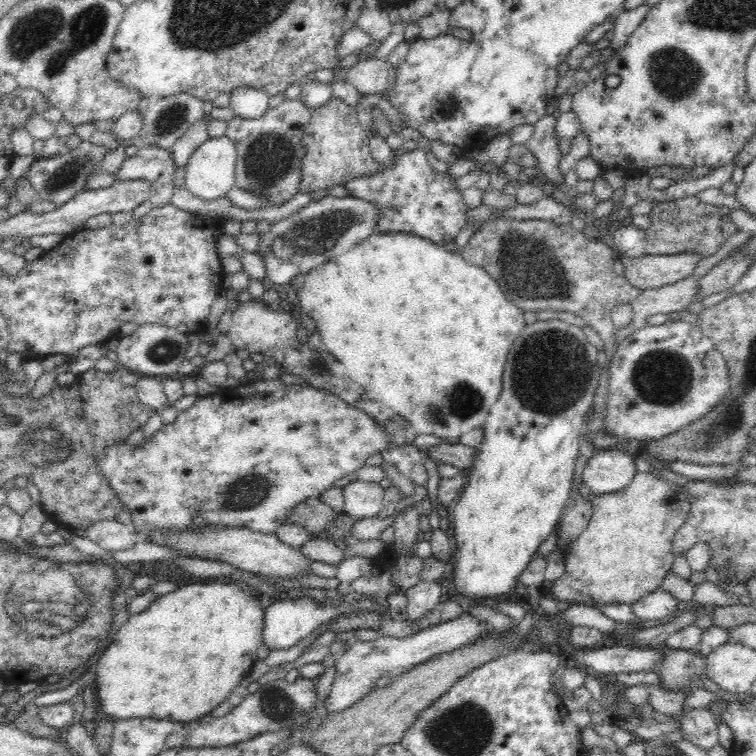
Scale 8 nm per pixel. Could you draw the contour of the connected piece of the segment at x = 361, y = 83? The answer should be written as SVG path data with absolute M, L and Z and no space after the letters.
M364 56L355 66L348 68L346 81L362 95L378 94L388 84L389 66L377 56Z

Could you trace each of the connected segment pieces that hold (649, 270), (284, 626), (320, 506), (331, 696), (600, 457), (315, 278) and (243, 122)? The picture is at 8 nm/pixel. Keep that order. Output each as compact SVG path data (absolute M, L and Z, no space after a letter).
M696 253L658 255L642 257L620 256L626 278L632 287L640 290L656 289L674 284L693 275L699 262L704 259Z
M310 597L297 599L272 599L266 602L264 608L263 644L271 651L274 649L289 649L312 630L316 630L322 622L326 622L336 615L336 609L330 603L315 602Z
M308 498L306 502L294 507L288 515L287 522L299 524L313 535L326 534L335 520L343 512L338 512L318 498Z
M464 613L458 618L441 622L440 624L428 627L427 629L421 629L417 634L408 636L408 638L383 637L379 635L377 639L370 642L355 640L348 645L344 652L338 655L333 684L330 687L328 695L326 695L326 709L328 710L328 713L324 715L324 717L330 716L330 714L338 714L338 712L350 708L352 704L356 704L356 702L365 698L371 690L376 689L375 684L379 683L379 680L382 677L388 675L394 676L400 669L410 669L412 666L426 662L429 657L435 656L436 654L450 652L450 650L456 650L456 648L460 648L460 646L466 646L468 642L474 642L476 638L488 634L491 630L492 628L482 624L474 615Z
M602 449L590 458L582 470L582 480L592 496L618 492L638 471L634 467L635 454L624 450Z
M375 232L353 248L330 258L320 268L297 276L296 288L292 288L298 297L300 312L306 313L316 323L315 331L319 334L322 348L332 354L338 362L344 364L346 374L362 384L372 400L382 403L394 410L402 419L412 424L418 434L432 434L438 438L458 438L472 429L481 428L488 416L488 410L500 396L502 386L502 368L506 364L506 354L514 338L524 328L524 311L508 301L500 292L498 284L480 266L474 266L464 261L460 251L448 252L439 244L428 241L409 233L379 233Z
M300 98L296 100L285 99L276 107L268 107L260 118L245 119L235 115L227 122L225 135L236 145L237 161L235 164L235 185L244 190L257 192L269 198L269 206L278 206L292 198L299 190L300 164L304 158L302 136L311 119L311 108L307 107Z

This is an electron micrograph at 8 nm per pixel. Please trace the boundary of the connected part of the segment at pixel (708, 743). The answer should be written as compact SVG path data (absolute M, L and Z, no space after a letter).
M692 709L684 712L680 718L680 729L684 739L701 750L708 752L710 748L719 746L717 721L709 710Z

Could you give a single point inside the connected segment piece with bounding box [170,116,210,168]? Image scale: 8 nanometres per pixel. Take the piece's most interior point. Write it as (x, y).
(181, 150)

